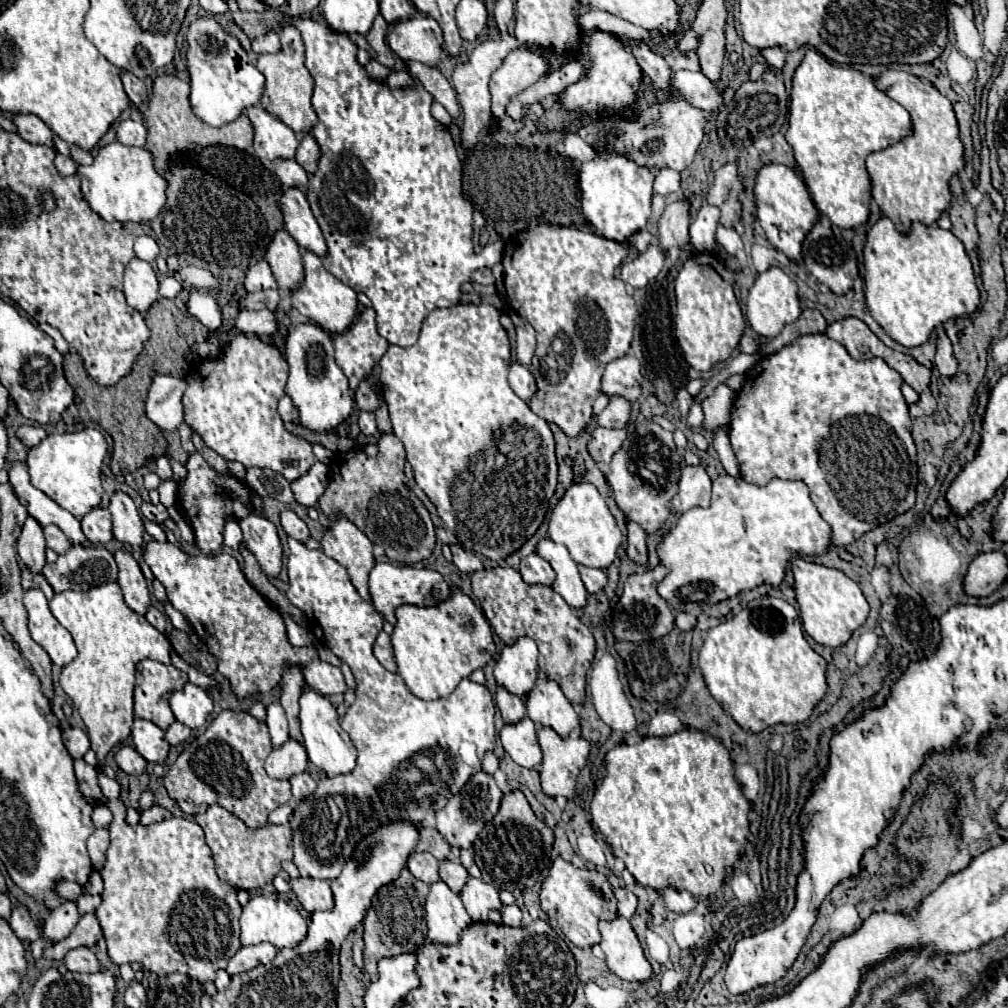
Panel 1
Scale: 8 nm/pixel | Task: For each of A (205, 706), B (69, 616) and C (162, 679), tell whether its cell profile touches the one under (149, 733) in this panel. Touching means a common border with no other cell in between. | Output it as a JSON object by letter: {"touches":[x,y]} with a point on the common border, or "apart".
{"A":"apart","B":{"touches":[131,727]},"C":{"touches":[151,722]}}

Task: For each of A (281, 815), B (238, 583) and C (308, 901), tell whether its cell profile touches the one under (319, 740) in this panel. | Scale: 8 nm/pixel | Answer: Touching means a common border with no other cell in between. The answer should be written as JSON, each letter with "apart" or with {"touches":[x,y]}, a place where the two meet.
{"A":"apart","B":{"touches":[316,690]},"C":"apart"}

